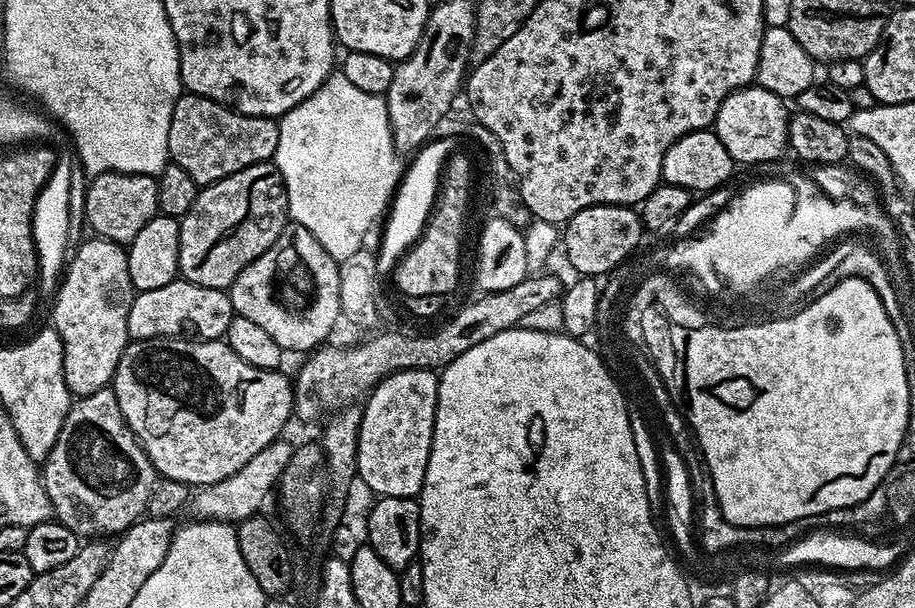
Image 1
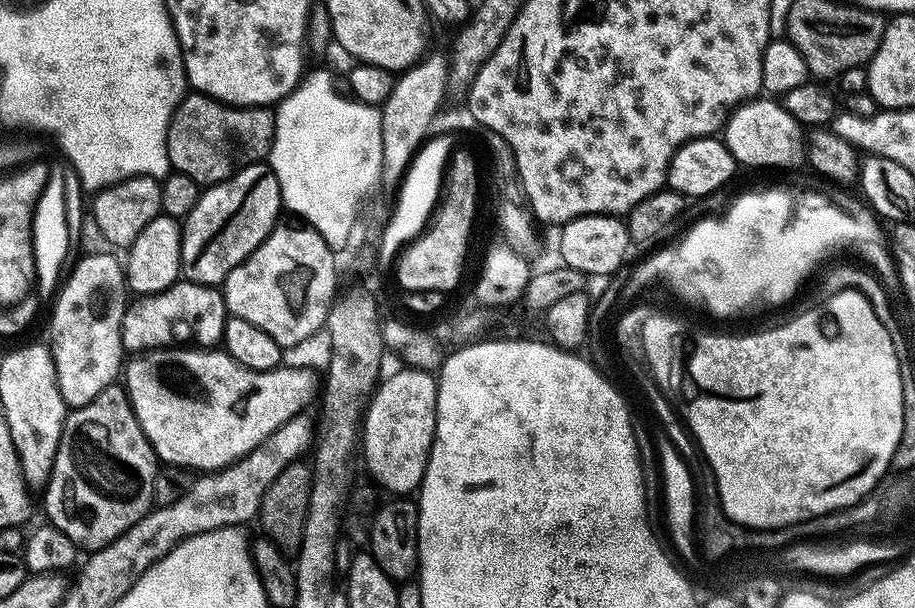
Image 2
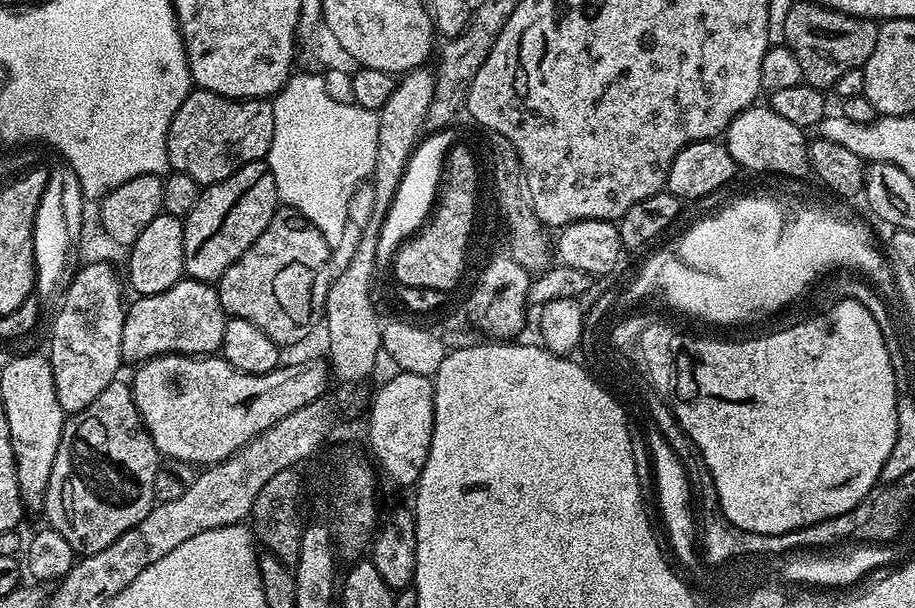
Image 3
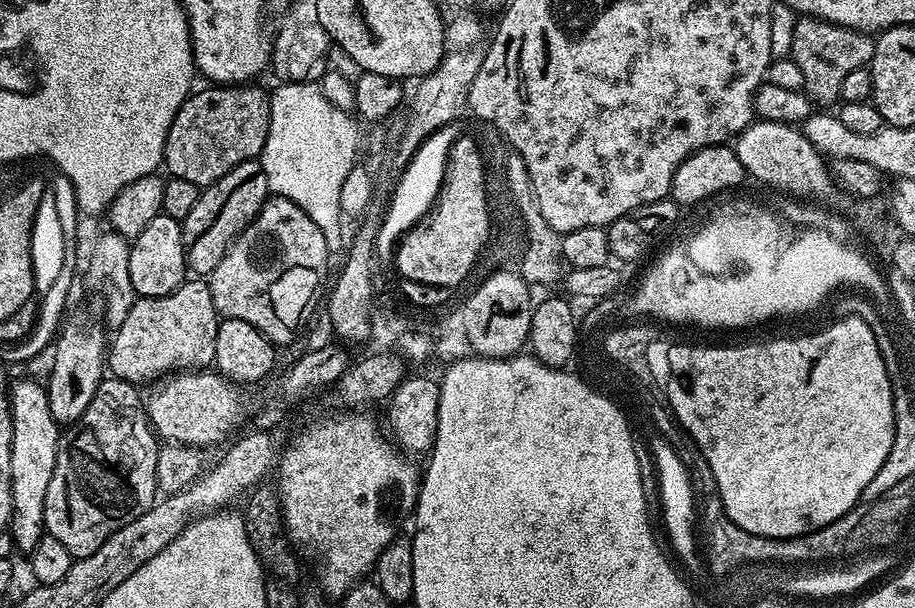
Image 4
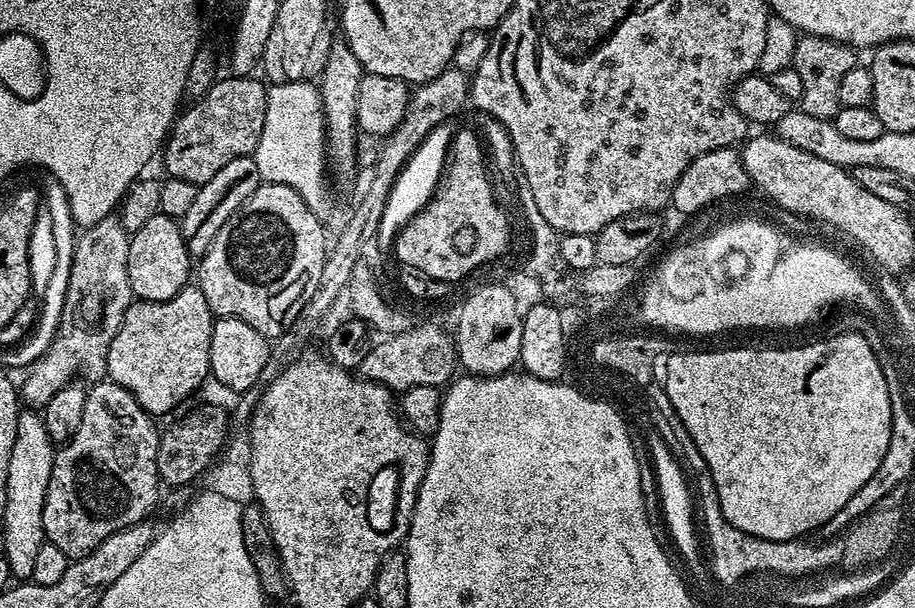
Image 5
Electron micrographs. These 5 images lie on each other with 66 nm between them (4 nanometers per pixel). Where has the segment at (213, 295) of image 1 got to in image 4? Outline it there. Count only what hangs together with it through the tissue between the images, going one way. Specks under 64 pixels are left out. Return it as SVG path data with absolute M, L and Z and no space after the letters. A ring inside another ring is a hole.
M188 278L180 287L165 296L141 296L130 306L126 320L114 328L110 336L107 367L111 375L137 386L145 386L151 380L159 381L169 374L184 374L189 370L208 370L215 365L214 342L218 342L218 326L221 317L214 306L212 291L200 278Z

